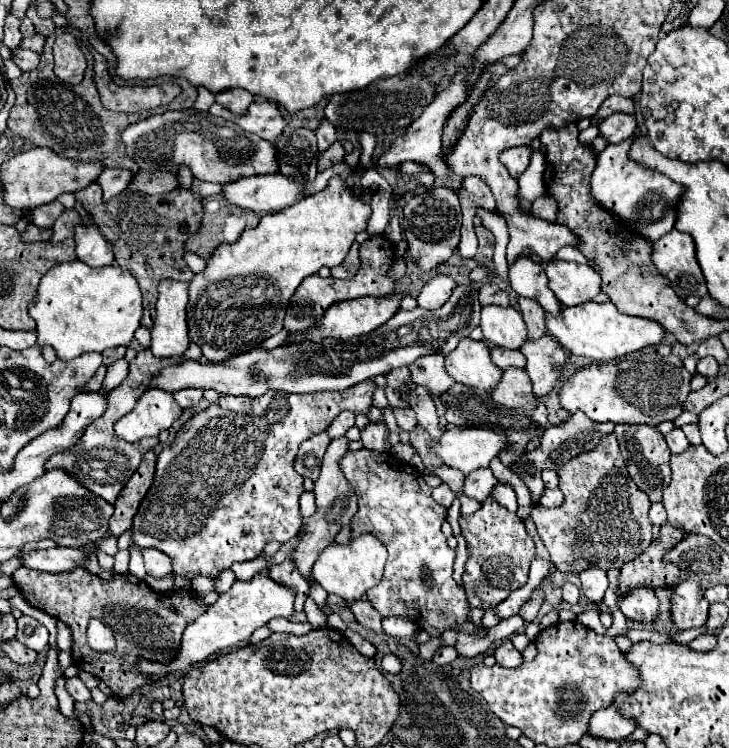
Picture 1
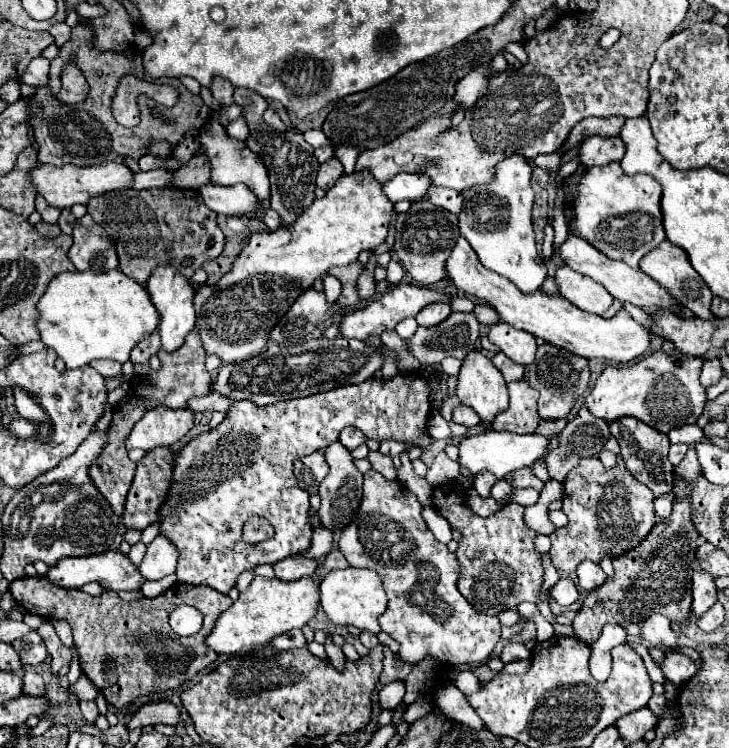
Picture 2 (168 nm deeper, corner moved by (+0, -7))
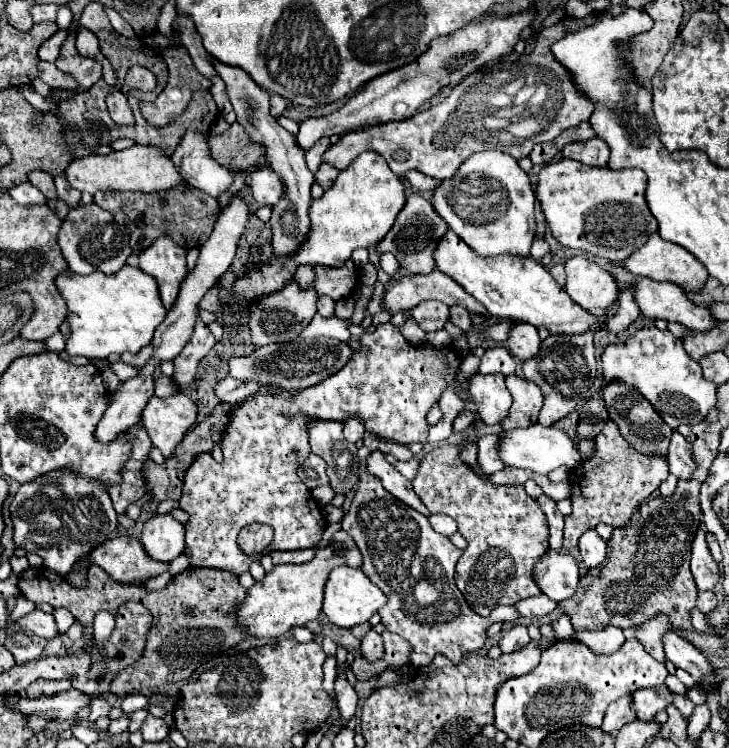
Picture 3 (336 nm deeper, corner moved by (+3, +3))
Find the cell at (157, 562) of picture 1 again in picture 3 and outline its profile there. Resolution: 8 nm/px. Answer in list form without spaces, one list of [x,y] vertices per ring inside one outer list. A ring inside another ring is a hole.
[[[170,514],[152,516],[144,524],[140,540],[150,558],[160,560],[160,562],[172,562],[186,548],[184,524],[180,524]]]

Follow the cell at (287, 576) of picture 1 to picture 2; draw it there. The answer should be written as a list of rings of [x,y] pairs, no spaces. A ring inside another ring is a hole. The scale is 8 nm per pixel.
[[[291,556],[283,558],[283,562],[277,562],[273,568],[275,568],[275,578],[283,582],[295,582],[299,578],[311,576],[317,568],[317,562],[303,556]]]

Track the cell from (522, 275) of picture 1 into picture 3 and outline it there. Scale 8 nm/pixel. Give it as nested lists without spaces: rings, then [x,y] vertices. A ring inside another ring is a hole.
[[[482,152],[470,156],[452,178],[444,180],[432,192],[434,210],[478,256],[530,256],[536,230],[534,202],[536,196],[528,174],[504,152]]]

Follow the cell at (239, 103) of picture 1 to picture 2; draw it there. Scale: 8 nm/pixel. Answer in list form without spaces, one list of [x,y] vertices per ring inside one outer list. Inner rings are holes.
[[[215,78],[213,86],[211,86],[211,92],[213,92],[213,98],[219,104],[223,104],[223,106],[233,104],[233,86],[231,86],[231,82],[227,82],[223,78]]]

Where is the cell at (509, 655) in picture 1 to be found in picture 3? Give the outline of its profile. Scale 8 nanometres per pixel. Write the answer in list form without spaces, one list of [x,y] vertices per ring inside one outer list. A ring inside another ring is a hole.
[[[518,624],[518,626],[512,626],[512,628],[508,628],[508,630],[502,632],[502,636],[500,636],[500,640],[498,640],[498,646],[500,646],[500,650],[502,650],[504,654],[508,654],[508,652],[520,650],[520,648],[522,648],[524,644],[528,644],[528,642],[530,642],[530,636],[528,636],[526,626]]]

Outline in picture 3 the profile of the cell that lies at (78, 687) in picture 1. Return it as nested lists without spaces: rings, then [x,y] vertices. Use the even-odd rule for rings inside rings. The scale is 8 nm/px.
[[[92,698],[90,722],[96,722],[98,718],[102,718],[102,716],[108,716],[108,714],[110,714],[110,708],[112,708],[112,704],[110,704],[110,702],[106,702],[104,698]]]

